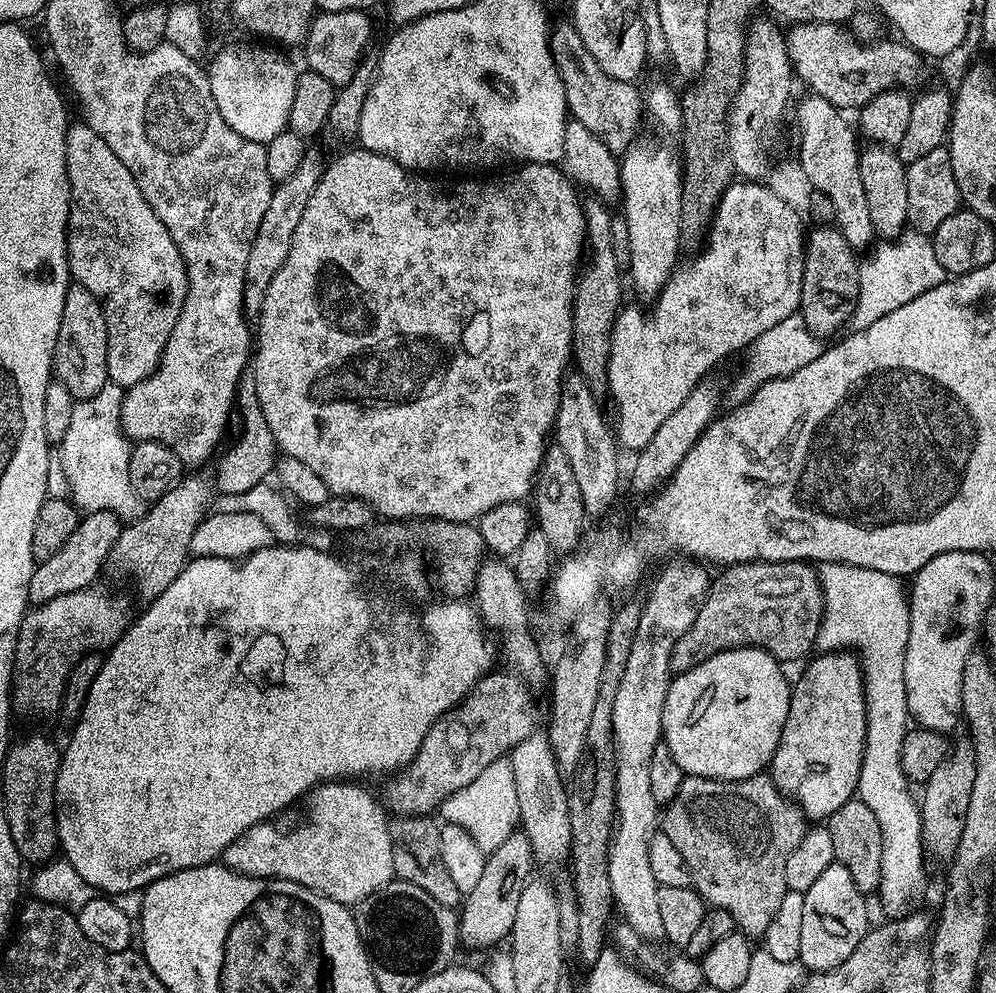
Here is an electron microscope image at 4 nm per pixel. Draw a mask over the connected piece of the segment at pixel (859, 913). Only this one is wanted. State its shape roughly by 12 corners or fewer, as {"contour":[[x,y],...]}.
{"contour":[[832,863],[803,892],[799,963],[825,972],[870,927],[865,893]]}

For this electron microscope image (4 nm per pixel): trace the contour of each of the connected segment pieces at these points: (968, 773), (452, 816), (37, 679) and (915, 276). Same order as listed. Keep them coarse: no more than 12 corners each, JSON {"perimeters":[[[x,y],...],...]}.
{"perimeters":[[[970,744],[924,782],[924,849],[951,857],[977,773]],[[490,762],[446,798],[443,819],[485,854],[520,824],[514,770]],[[100,587],[29,607],[17,704],[59,713],[70,670],[127,632],[127,602]],[[905,230],[860,264],[862,328],[946,279],[932,241]]]}

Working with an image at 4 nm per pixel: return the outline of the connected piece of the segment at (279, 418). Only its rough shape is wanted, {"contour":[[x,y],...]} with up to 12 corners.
{"contour":[[325,167],[254,328],[377,517],[533,491],[584,206]]}

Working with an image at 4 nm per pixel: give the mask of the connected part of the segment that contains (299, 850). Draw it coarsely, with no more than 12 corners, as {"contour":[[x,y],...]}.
{"contour":[[324,782],[250,826],[223,867],[359,905],[396,871],[389,813]]}

